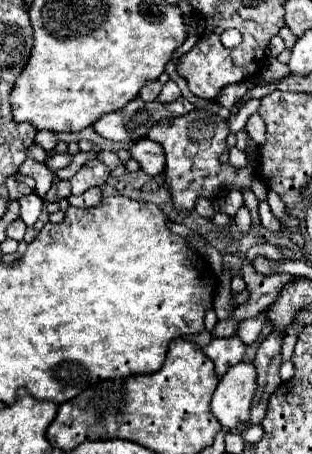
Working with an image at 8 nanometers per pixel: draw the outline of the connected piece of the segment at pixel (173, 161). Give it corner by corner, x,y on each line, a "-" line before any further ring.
194,110
178,118
164,118
152,126
152,132
148,132
148,138
162,144
166,150
164,176
178,210
192,210
200,196
216,198
230,186
236,186
238,190
250,186
250,168
242,168
236,172
230,164
220,162
220,154
226,150
228,134
228,122
210,110

